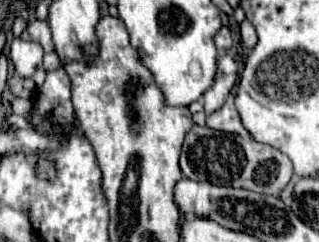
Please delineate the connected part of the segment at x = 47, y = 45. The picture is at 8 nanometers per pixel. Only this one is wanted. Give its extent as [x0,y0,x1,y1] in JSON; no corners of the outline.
[21,19,53,51]

